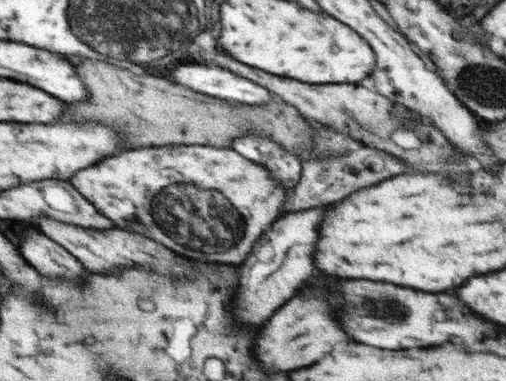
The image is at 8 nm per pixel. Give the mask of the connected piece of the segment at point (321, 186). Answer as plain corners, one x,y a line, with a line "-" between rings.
357,149
351,151
345,157
339,159
317,159
317,161
309,161
305,163
305,175
301,175
301,183
297,183
297,187
293,187
293,191
289,191
289,197
283,205
283,211
297,211
297,209
309,209
309,207
317,207
319,203
333,203
343,199
345,195
361,189
361,187
369,187
375,185
377,181
401,175
401,173
409,173
411,167
407,167
405,163
401,163
399,159
377,151
377,149

